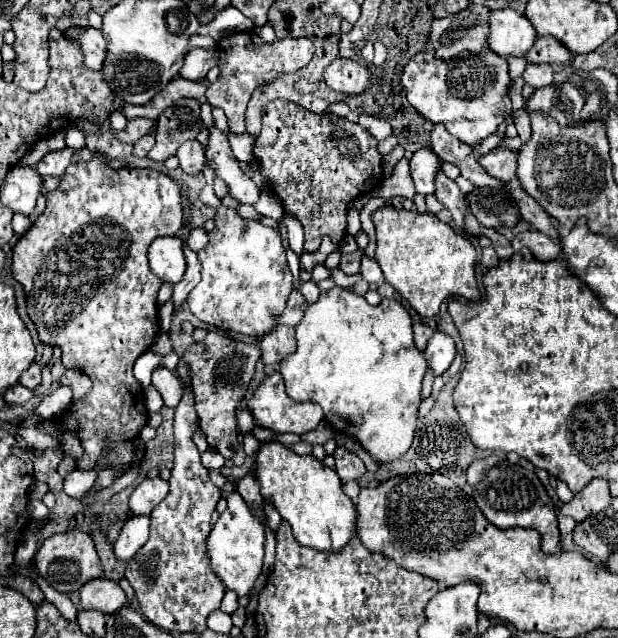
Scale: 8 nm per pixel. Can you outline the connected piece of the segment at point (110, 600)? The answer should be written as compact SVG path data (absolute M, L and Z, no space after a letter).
M104 577L88 581L80 589L80 607L82 609L96 609L96 611L102 611L104 615L110 615L110 613L122 609L124 601L126 601L126 595L120 589L120 585L114 585L112 581L106 581Z

